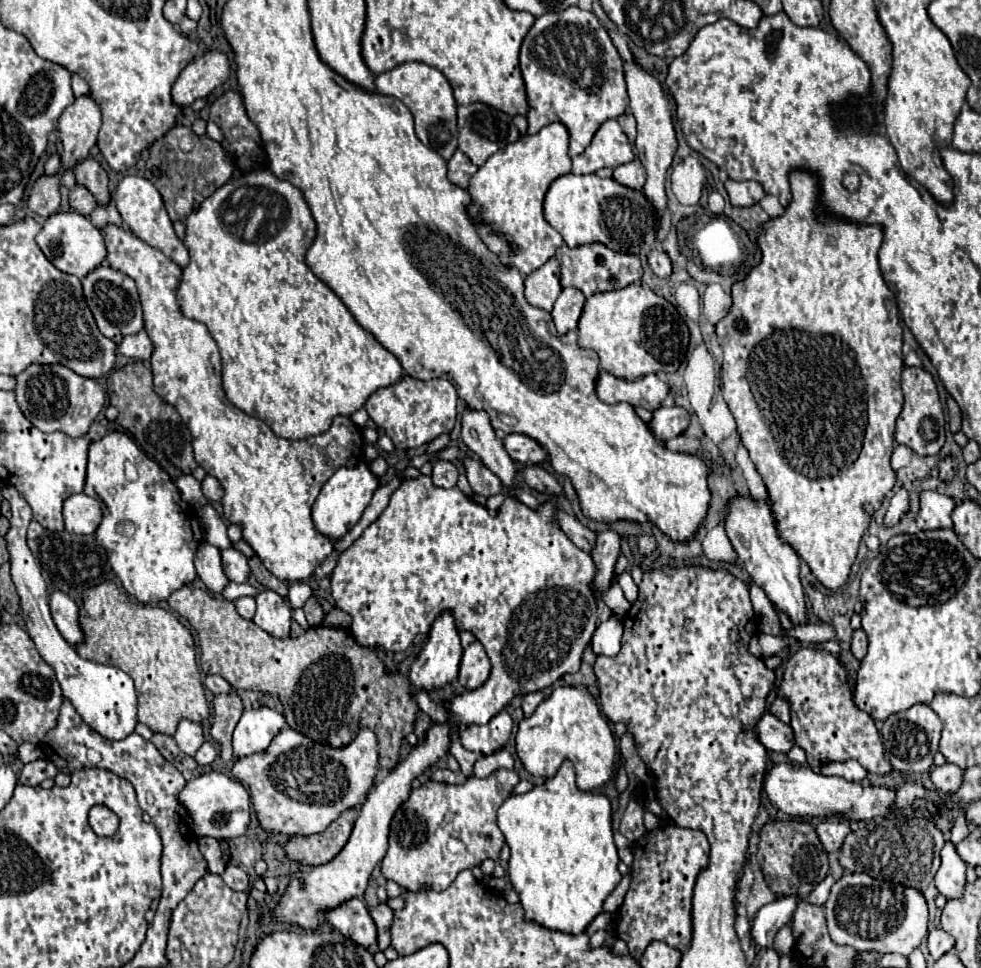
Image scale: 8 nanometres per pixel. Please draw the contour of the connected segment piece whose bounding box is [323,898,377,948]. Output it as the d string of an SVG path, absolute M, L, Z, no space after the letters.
M351 898L333 910L327 910L325 920L335 926L343 936L351 938L359 946L373 946L377 942L377 930L365 904L359 898Z

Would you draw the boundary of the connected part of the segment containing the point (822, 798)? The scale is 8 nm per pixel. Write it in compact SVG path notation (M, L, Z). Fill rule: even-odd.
M773 764L763 780L765 794L769 802L787 816L829 816L829 814L845 814L855 820L871 820L879 816L887 816L895 792L891 788L877 786L861 786L855 782L847 782L837 776L823 776L813 772L807 766L799 764Z

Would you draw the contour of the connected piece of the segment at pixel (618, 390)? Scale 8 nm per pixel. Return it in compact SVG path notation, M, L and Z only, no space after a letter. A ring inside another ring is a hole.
M601 372L597 380L597 394L607 404L627 402L635 408L655 410L661 408L663 400L669 396L669 386L655 374L647 374L635 382L625 382L609 372Z

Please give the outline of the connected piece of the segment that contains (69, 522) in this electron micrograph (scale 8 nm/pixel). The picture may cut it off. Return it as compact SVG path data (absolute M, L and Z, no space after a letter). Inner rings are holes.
M73 494L63 504L65 530L73 534L95 534L103 520L101 504L87 494Z

